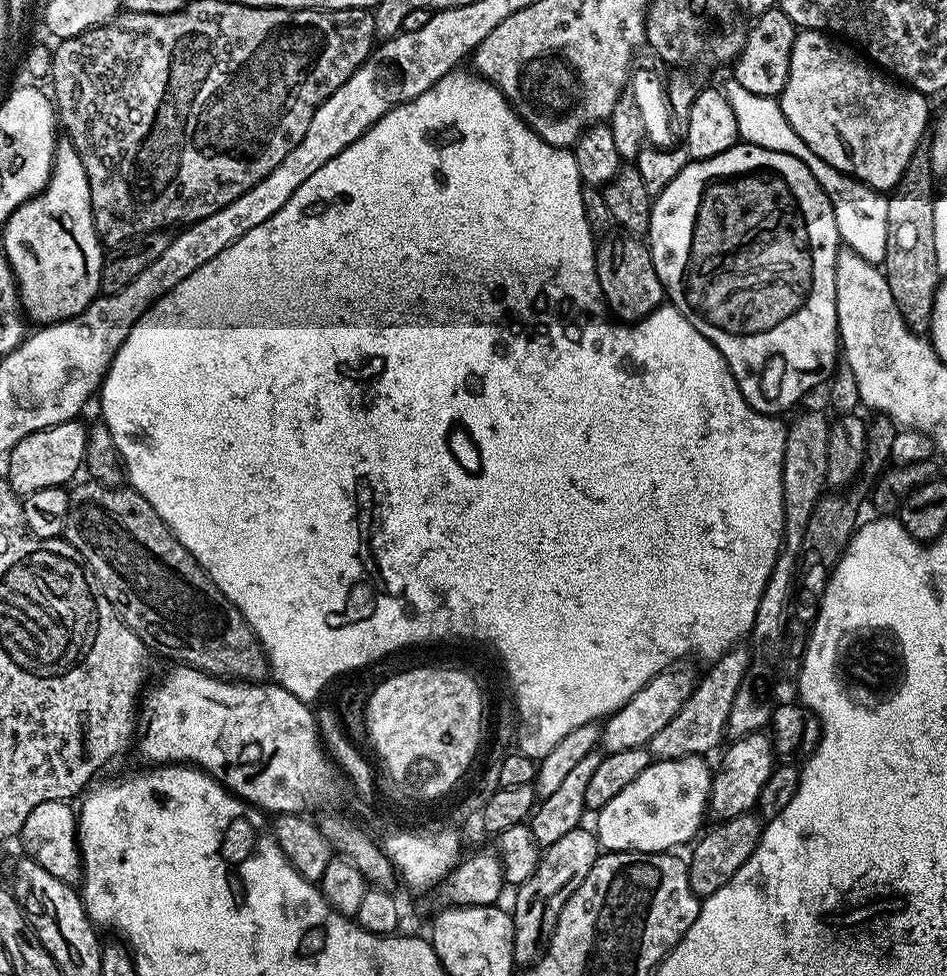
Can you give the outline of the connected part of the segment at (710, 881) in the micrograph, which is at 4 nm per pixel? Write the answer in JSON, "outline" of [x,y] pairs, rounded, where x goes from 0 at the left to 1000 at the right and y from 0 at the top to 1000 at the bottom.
{"outline":[[[797,831],[785,832],[770,840],[761,840],[755,846],[757,848],[749,847],[730,866],[731,878],[728,876],[724,881],[729,908],[733,916],[740,920],[754,916],[754,912],[762,912],[762,908],[767,908],[767,904],[771,904],[771,900],[775,900],[775,895],[784,891],[792,875],[796,875],[803,857],[807,853],[807,844]]]}

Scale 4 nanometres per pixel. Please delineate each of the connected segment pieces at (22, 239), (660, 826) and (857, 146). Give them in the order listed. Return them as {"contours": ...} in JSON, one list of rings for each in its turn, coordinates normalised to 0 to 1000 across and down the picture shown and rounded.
{"contours":[[[[71,141],[59,150],[59,161],[55,163],[55,180],[51,190],[41,199],[19,211],[8,224],[3,226],[3,262],[13,274],[13,284],[17,286],[17,297],[21,300],[21,314],[31,329],[39,328],[45,334],[74,327],[95,314],[106,299],[106,278],[109,275],[111,255],[108,253],[101,233],[97,226],[95,191],[91,186],[91,174],[87,162],[78,154]]],[[[725,775],[685,782],[684,787],[661,805],[661,809],[656,809],[628,833],[627,851],[635,870],[644,873],[710,873],[717,870],[714,869],[717,865],[734,862],[744,847],[743,832],[746,836],[749,831],[748,815],[754,794],[746,780],[743,775]]],[[[866,31],[842,32],[834,51],[830,88],[822,99],[824,112],[826,117],[830,117],[830,125],[834,125],[838,137],[843,137],[843,141],[864,158],[864,162],[918,193],[942,195],[952,182],[967,148],[978,138],[982,127],[981,99],[975,94],[966,94],[954,84],[936,80],[935,75],[922,69],[911,56],[903,57],[899,48],[882,43],[887,44]]]]}

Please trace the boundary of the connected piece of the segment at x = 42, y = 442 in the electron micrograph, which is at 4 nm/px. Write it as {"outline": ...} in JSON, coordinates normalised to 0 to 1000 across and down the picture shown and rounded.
{"outline":[[[79,428],[56,439],[40,441],[14,457],[6,467],[6,487],[8,495],[18,506],[27,509],[36,502],[62,500],[81,491],[80,483],[86,483],[91,461],[91,439],[83,432],[84,430]]]}

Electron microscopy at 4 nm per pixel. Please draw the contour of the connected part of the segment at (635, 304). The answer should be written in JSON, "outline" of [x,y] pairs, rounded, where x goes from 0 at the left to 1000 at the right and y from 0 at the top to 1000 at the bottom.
{"outline":[[[662,240],[650,241],[655,242],[642,242],[638,247],[633,247],[629,256],[629,284],[634,290],[635,304],[645,323],[652,329],[671,332],[702,310],[701,290],[691,277],[688,256],[682,252],[681,247]]]}

